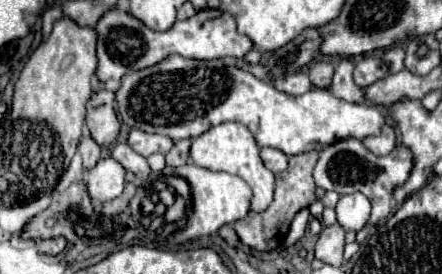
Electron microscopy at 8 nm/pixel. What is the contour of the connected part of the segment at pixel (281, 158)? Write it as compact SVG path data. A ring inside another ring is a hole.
M263 147L263 149L261 149L261 159L263 159L265 167L267 167L269 171L273 171L273 173L281 173L281 171L285 171L287 161L289 161L287 155L285 155L283 151L273 149L273 147Z

